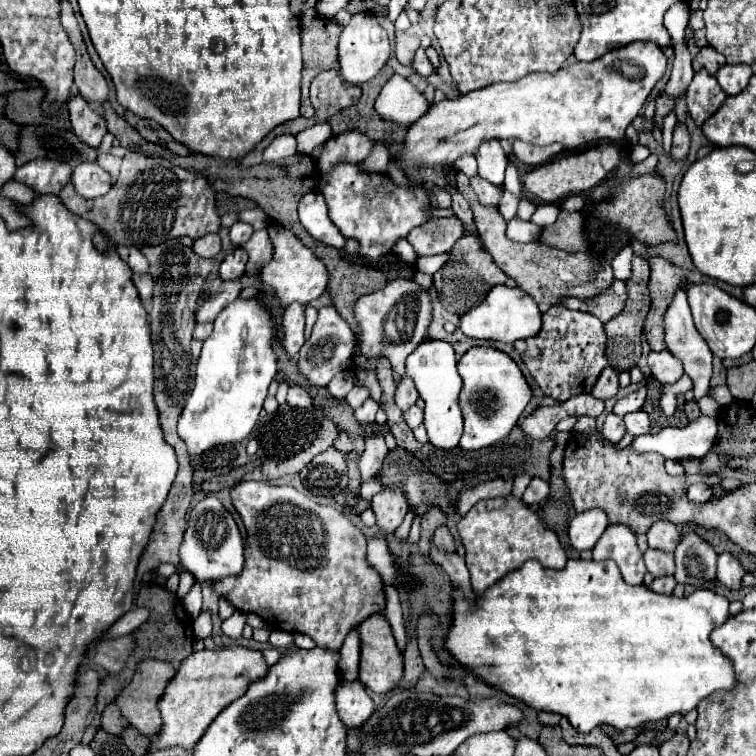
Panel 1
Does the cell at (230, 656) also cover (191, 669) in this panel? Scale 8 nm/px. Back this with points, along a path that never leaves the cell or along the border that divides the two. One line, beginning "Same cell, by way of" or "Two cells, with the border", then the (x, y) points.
Same cell, by way of (196, 671)

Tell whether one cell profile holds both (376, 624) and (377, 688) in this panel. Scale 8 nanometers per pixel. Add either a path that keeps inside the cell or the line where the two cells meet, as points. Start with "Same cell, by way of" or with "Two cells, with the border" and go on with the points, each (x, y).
Same cell, by way of (385, 656)

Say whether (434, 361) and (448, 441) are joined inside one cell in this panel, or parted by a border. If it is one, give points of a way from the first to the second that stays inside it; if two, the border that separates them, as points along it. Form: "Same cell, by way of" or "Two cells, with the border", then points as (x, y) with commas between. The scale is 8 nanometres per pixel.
Same cell, by way of (442, 401)

